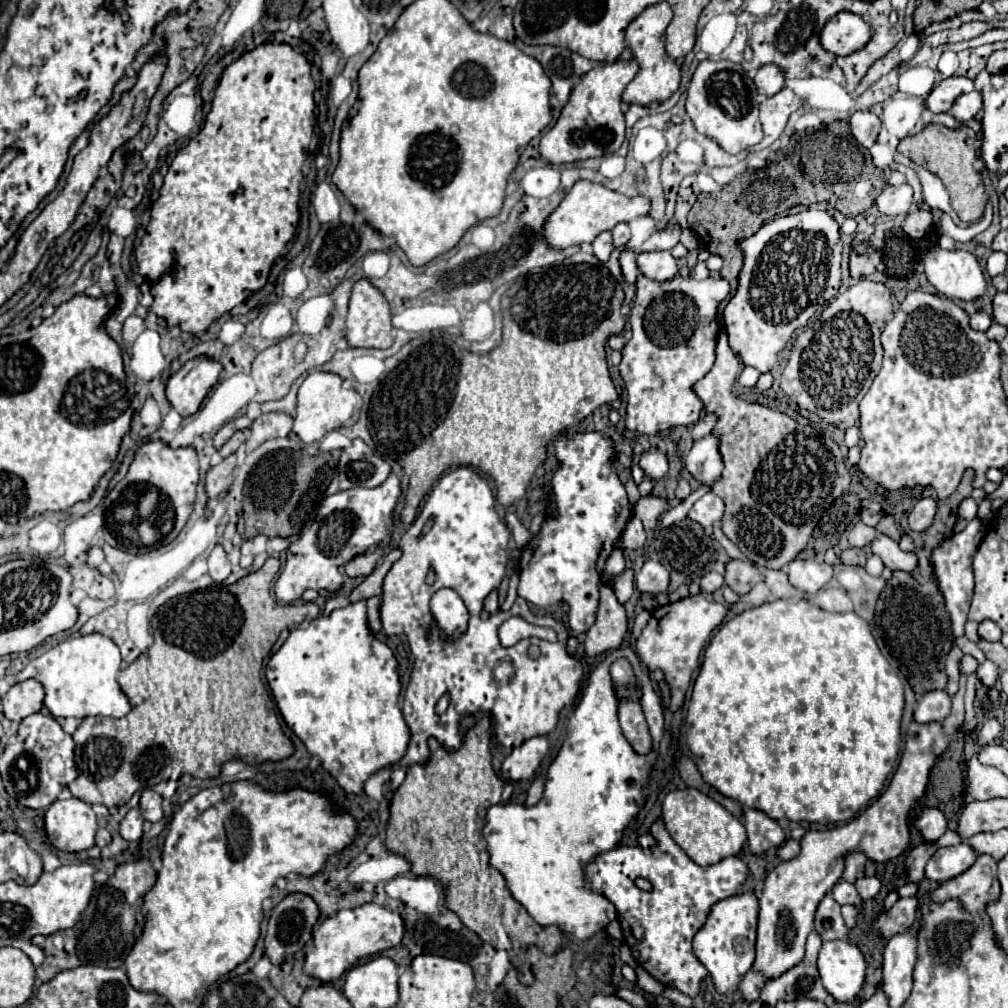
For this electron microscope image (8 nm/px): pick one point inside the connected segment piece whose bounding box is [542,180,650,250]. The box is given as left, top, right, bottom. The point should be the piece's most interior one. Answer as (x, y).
(588, 209)

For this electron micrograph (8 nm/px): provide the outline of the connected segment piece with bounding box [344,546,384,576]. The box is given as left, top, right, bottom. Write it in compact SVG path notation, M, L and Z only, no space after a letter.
M378 546L374 552L366 552L362 556L356 556L354 560L350 560L344 566L344 570L346 570L348 576L368 576L376 568L376 564L382 558L382 554L384 554L384 548Z

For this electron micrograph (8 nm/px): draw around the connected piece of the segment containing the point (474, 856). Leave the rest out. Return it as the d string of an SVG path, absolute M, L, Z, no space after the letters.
M484 716L476 726L472 726L464 734L464 742L460 750L444 750L436 738L428 740L430 746L430 760L426 766L410 766L406 772L406 780L394 792L390 804L390 822L386 828L386 848L394 854L404 856L410 866L412 874L428 874L436 878L444 888L444 906L460 916L466 928L476 932L484 942L497 949L506 950L512 957L512 948L528 948L530 944L538 946L546 955L553 955L562 944L562 932L558 926L540 926L534 918L526 912L526 908L512 898L504 878L495 868L488 864L486 842L482 838L482 824L486 810L492 804L506 802L513 793L513 786L505 782L494 772L492 756L490 756L490 718Z

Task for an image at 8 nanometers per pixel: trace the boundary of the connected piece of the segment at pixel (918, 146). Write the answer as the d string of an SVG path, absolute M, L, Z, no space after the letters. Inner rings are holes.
M928 124L922 132L918 132L914 136L906 136L898 144L900 154L904 154L912 162L924 166L926 170L930 170L932 174L936 174L944 182L944 186L950 192L952 208L956 210L958 218L966 224L980 220L980 216L984 214L984 206L988 202L988 198L984 194L982 176L972 166L976 160L972 140L974 140L974 130L968 126L960 126L954 130L954 128L946 128L942 124Z

